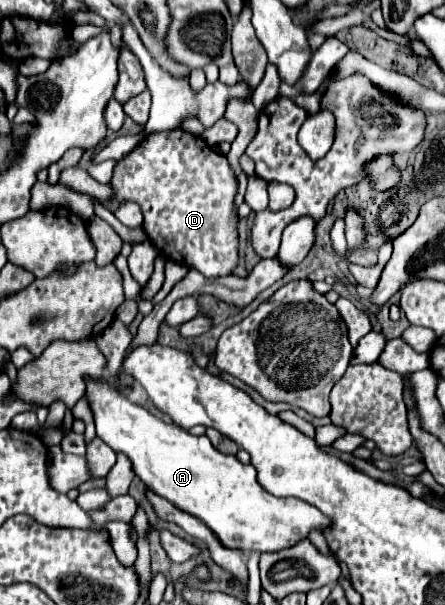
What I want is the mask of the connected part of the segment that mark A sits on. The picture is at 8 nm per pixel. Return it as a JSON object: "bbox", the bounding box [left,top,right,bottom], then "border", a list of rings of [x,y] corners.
{"bbox":[85,376,329,552],"border":[[[85,376],[85,398],[91,406],[95,426],[97,426],[97,438],[101,438],[105,444],[113,448],[115,454],[125,454],[131,460],[135,476],[145,482],[149,490],[155,494],[167,498],[171,504],[181,508],[183,512],[189,512],[197,516],[201,522],[205,522],[215,536],[225,544],[227,548],[239,548],[239,550],[259,550],[259,552],[275,552],[287,546],[293,546],[297,540],[307,538],[309,530],[323,530],[329,526],[329,520],[311,504],[305,504],[297,498],[277,498],[271,492],[267,492],[259,480],[257,470],[251,464],[241,464],[235,456],[227,456],[219,452],[207,436],[193,436],[181,426],[161,420],[155,414],[147,412],[145,408],[133,404],[123,392],[119,392],[115,386],[111,386],[103,378],[91,378]]]}

